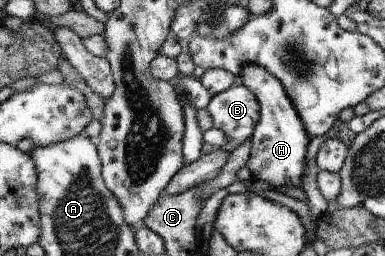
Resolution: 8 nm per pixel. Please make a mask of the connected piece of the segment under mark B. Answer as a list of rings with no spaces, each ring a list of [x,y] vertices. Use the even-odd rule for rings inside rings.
[[[241,82],[215,94],[206,110],[212,117],[213,126],[220,128],[232,143],[225,146],[230,152],[251,138],[260,118],[258,99]]]

